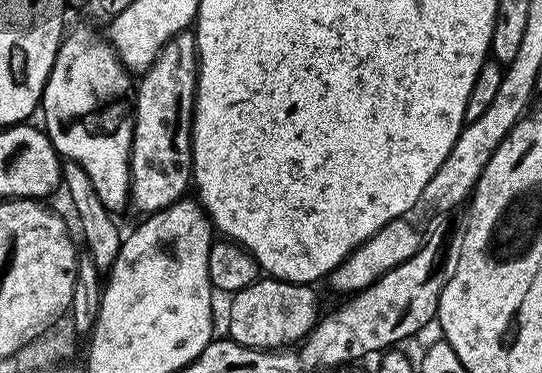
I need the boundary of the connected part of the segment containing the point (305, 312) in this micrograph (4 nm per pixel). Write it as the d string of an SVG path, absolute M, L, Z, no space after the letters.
M257 278L250 286L231 297L227 335L247 348L265 350L283 349L287 340L303 341L316 327L316 290L307 284L291 284L288 280Z

